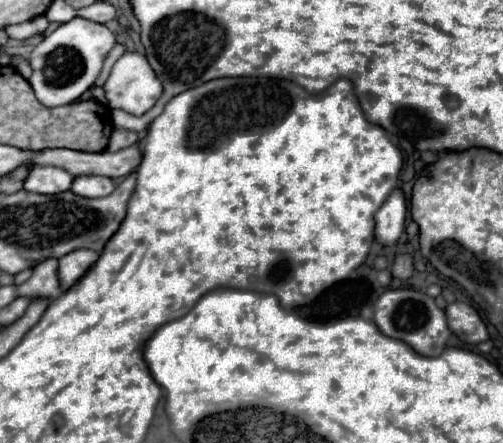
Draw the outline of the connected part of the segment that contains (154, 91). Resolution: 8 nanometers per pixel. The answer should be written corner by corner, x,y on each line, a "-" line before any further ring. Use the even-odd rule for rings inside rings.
125,52
115,62
103,90
109,108
119,108
133,116
141,116
153,108
163,88
143,54

